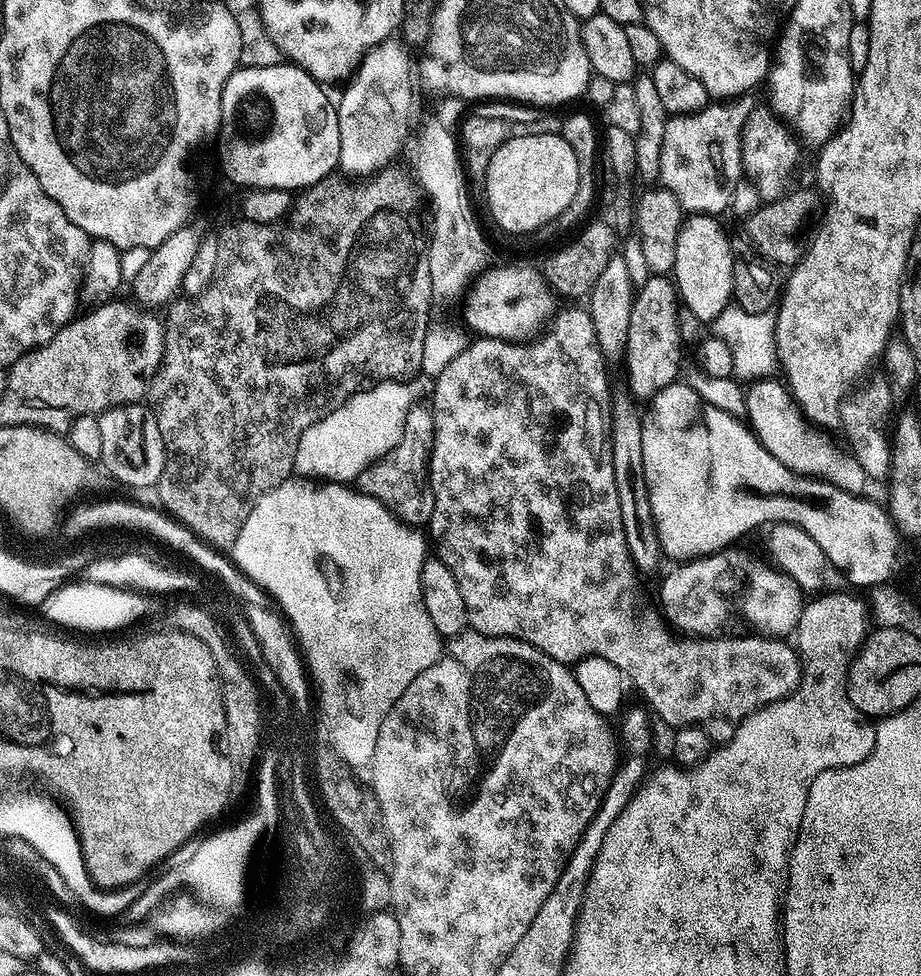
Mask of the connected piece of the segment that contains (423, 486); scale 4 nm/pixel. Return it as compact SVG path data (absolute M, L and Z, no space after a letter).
M413 404L408 412L398 446L394 446L394 450L362 470L362 474L358 474L354 481L356 491L382 502L382 506L389 508L402 523L413 526L427 525L434 514L434 494L428 480L428 462L432 459L434 446L434 418L431 411L425 405L423 408L422 404Z

